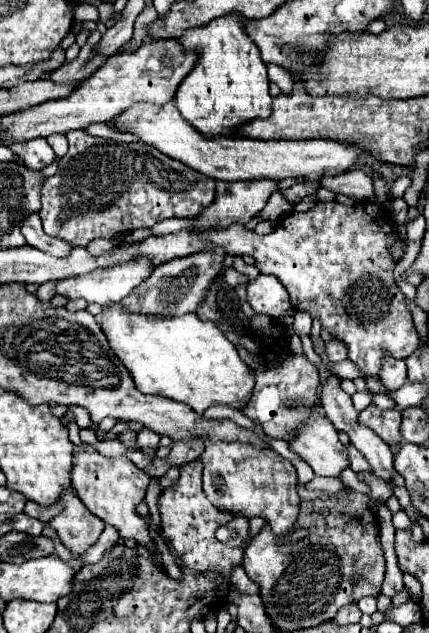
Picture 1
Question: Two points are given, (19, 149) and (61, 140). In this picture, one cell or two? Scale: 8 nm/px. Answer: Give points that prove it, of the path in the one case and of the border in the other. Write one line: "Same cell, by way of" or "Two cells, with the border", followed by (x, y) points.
Two cells, with the border (46, 139), (47, 143), (49, 143), (49, 145), (53, 148), (53, 151), (55, 152), (55, 155), (58, 158)

